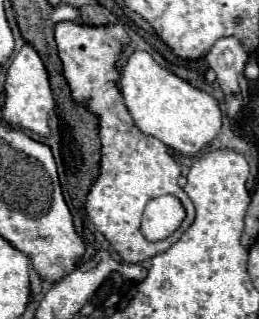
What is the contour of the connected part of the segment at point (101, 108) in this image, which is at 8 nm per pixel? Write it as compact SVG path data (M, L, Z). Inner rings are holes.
M76 22L56 24L56 44L58 54L64 64L64 76L70 84L72 98L84 102L86 108L96 114L100 124L100 174L86 196L86 214L94 226L106 236L112 248L122 256L124 262L144 262L154 258L154 254L166 252L194 222L194 204L186 192L178 186L180 166L168 154L168 148L154 136L142 134L122 100L118 90L116 64L122 48L128 44L128 34L122 24L114 26L84 26ZM162 194L174 194L186 208L186 218L182 226L162 242L148 242L140 232L140 218L144 206Z

